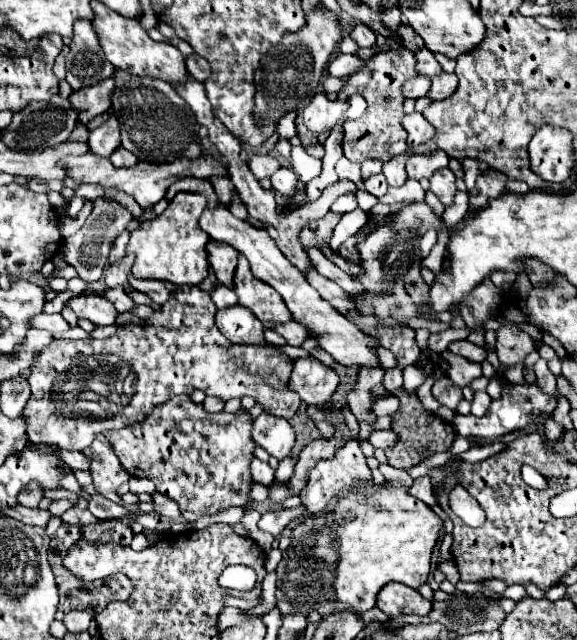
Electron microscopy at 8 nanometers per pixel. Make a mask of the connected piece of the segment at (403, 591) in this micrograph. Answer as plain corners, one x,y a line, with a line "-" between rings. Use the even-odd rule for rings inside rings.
392,582
378,592
376,608
380,608
388,618
396,618
402,614
426,616
432,610
432,602
422,598
418,590

